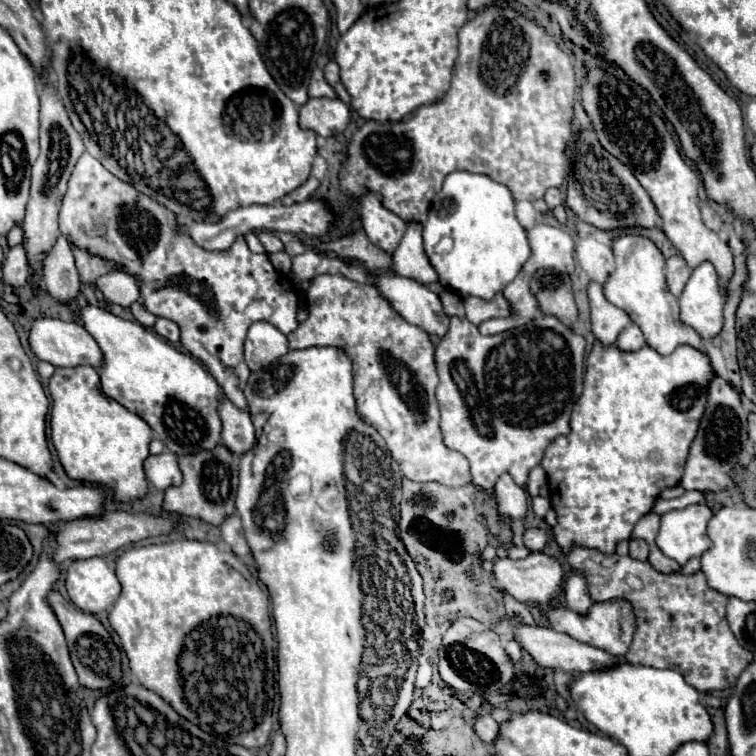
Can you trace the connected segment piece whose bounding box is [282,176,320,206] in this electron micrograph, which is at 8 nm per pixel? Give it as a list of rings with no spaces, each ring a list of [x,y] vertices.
[[[310,176],[300,188],[296,188],[296,190],[290,192],[290,194],[286,194],[286,196],[282,198],[282,204],[284,204],[284,206],[290,206],[290,204],[294,204],[294,202],[304,202],[304,200],[308,200],[308,198],[318,190],[318,186],[320,186],[320,180],[314,178],[314,176]]]

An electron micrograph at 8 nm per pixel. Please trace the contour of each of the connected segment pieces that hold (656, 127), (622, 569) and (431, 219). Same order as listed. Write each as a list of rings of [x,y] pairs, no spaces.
[[[600,68],[586,72],[586,84],[582,86],[582,102],[586,114],[592,120],[600,144],[632,168],[638,182],[654,200],[656,210],[662,216],[662,230],[668,236],[668,240],[678,248],[678,252],[690,268],[696,268],[700,262],[712,262],[718,274],[722,294],[726,296],[728,282],[734,276],[732,252],[728,244],[718,238],[716,232],[704,226],[696,194],[698,176],[692,172],[690,166],[686,166],[664,120],[652,114],[648,104],[636,96],[634,88],[628,82],[608,76]]]
[[[574,548],[568,556],[568,564],[572,570],[584,574],[592,602],[626,600],[632,606],[636,638],[624,656],[628,662],[676,670],[698,692],[712,692],[732,688],[742,670],[754,660],[752,654],[736,642],[728,628],[728,596],[712,590],[706,584],[704,572],[690,576],[680,572],[662,574],[646,560],[618,554],[604,556],[590,548]]]
[[[452,172],[452,174],[448,174],[446,176],[446,180],[444,180],[444,186],[442,186],[442,190],[434,196],[434,200],[432,200],[432,208],[430,208],[430,212],[428,212],[428,222],[424,224],[424,246],[428,248],[428,252],[434,252],[432,248],[434,248],[434,244],[440,240],[440,236],[444,236],[444,234],[448,234],[448,236],[452,236],[454,238],[454,248],[452,248],[452,252],[448,252],[448,254],[430,254],[428,256],[428,260],[430,260],[430,264],[434,266],[434,270],[438,272],[438,278],[440,278],[440,284],[444,286],[444,288],[448,288],[450,292],[454,292],[454,294],[458,294],[460,298],[466,298],[466,296],[476,296],[476,298],[484,298],[484,300],[492,300],[498,292],[502,292],[504,290],[504,286],[508,284],[508,282],[512,282],[516,276],[518,276],[518,272],[520,272],[520,268],[522,268],[522,264],[528,260],[528,256],[530,256],[530,246],[528,246],[528,238],[526,238],[526,230],[520,226],[520,222],[516,220],[516,216],[514,216],[514,198],[512,198],[512,194],[510,194],[510,190],[504,186],[504,184],[498,184],[498,182],[494,182],[492,178],[488,178],[488,176],[484,176],[484,174],[472,174],[472,172]]]

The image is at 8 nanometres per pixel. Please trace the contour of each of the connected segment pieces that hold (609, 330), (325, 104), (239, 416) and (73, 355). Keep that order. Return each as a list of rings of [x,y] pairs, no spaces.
[[[590,284],[588,286],[588,298],[590,298],[590,310],[592,310],[592,334],[596,340],[600,340],[602,346],[616,344],[616,338],[624,326],[630,326],[632,320],[628,314],[616,306],[612,306],[602,292],[602,286]]]
[[[310,98],[300,108],[300,128],[314,130],[328,138],[340,134],[350,124],[350,106],[340,98]]]
[[[222,396],[220,400],[220,418],[222,418],[222,440],[232,454],[242,456],[256,446],[256,436],[254,436],[254,426],[252,420],[246,412],[238,410],[232,406],[230,400]]]
[[[40,318],[32,324],[30,330],[30,346],[32,352],[44,360],[50,362],[52,366],[92,366],[92,368],[102,368],[104,366],[104,354],[98,346],[98,342],[84,330],[82,324],[76,322],[64,322],[56,318]]]

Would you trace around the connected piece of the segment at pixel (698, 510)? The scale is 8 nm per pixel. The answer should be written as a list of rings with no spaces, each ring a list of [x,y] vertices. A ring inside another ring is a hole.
[[[694,504],[662,514],[656,536],[658,548],[680,566],[684,566],[694,556],[702,556],[702,552],[712,546],[706,534],[710,518],[712,510],[706,504]]]

